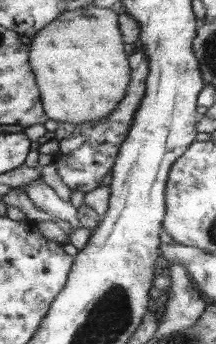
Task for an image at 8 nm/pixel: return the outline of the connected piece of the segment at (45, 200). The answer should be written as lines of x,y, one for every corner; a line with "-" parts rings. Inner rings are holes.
40,177
39,179
33,179
30,183
20,188
27,191
29,198
42,211
48,213
52,218
70,223
72,231
82,228
80,221
76,217
77,209
69,201
60,198

